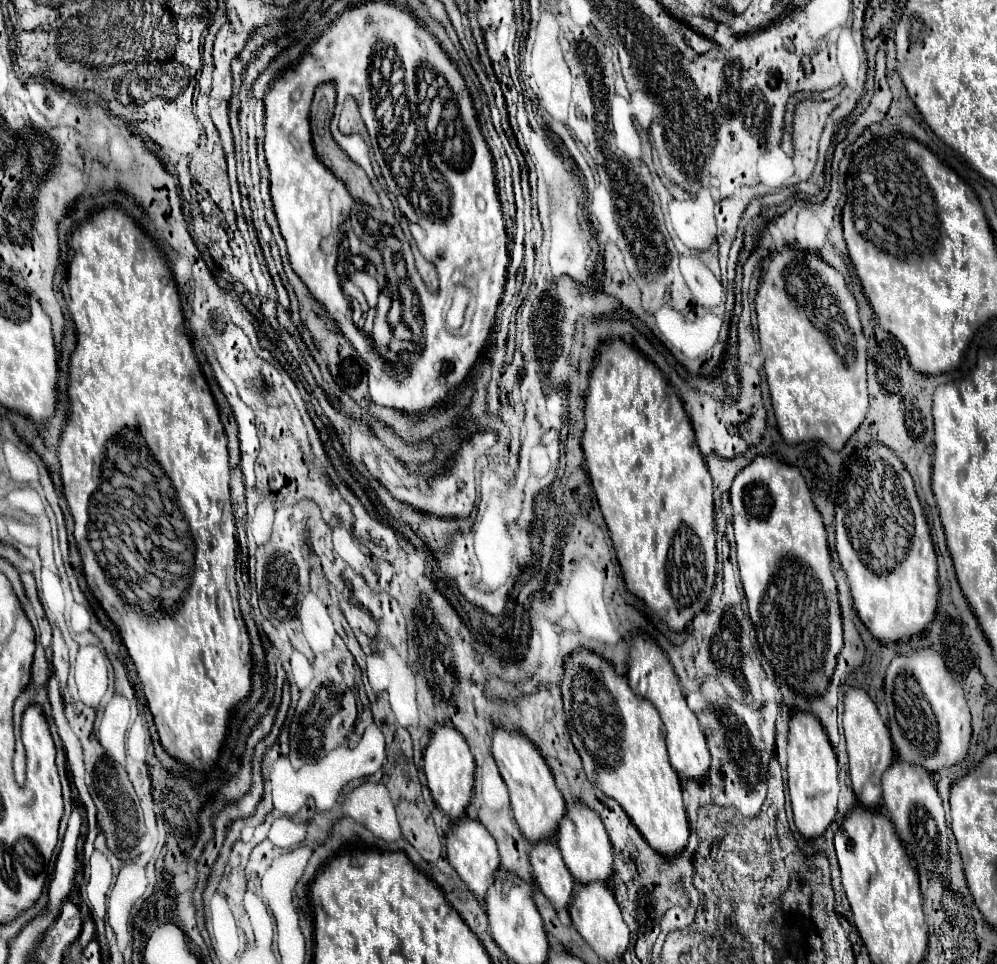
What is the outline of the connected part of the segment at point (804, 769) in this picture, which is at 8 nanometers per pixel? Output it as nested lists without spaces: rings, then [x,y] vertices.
[[[794,710],[788,730],[788,792],[794,810],[794,824],[804,838],[822,834],[836,816],[838,762],[836,752],[820,726],[820,720],[806,710]]]

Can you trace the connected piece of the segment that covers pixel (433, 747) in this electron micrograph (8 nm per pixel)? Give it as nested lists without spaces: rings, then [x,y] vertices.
[[[438,724],[430,736],[430,742],[424,752],[424,774],[428,780],[428,788],[434,796],[434,802],[440,806],[444,814],[452,820],[458,820],[466,814],[468,800],[472,798],[472,780],[474,780],[474,756],[464,740],[464,736],[446,724]]]

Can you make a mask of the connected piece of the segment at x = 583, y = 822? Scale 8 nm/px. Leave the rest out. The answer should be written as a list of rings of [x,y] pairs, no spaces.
[[[574,800],[566,806],[566,814],[556,832],[556,842],[558,842],[558,848],[564,856],[568,870],[572,872],[574,880],[586,884],[586,882],[594,882],[594,880],[606,882],[612,878],[614,860],[612,860],[612,844],[606,834],[606,828],[604,828],[598,812],[594,812],[592,808],[586,808],[586,804],[582,804],[580,800]]]

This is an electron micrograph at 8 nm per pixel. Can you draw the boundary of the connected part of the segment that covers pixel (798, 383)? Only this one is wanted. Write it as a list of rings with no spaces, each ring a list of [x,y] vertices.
[[[784,246],[768,258],[768,268],[762,274],[756,294],[756,316],[758,338],[764,354],[764,372],[780,434],[788,444],[818,438],[830,448],[842,448],[868,412],[866,338],[856,298],[846,288],[844,276],[818,254],[812,254],[806,248]]]

